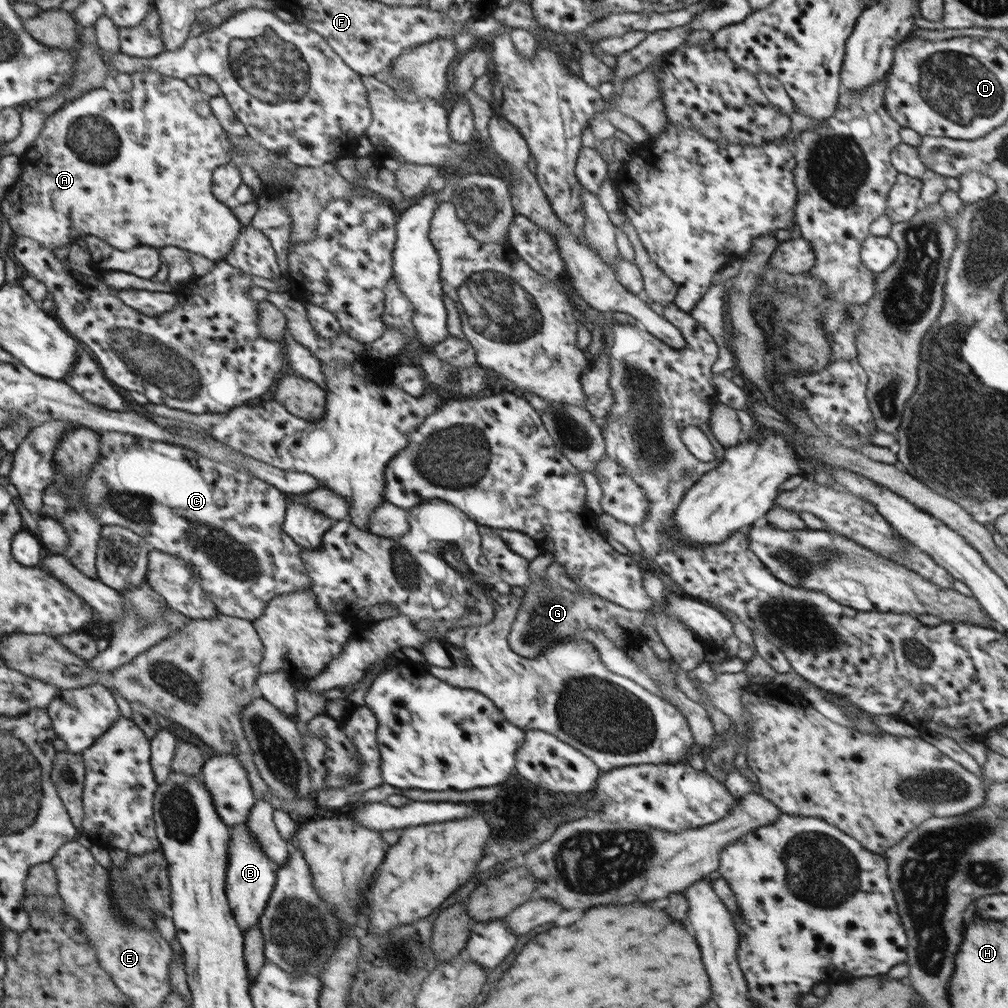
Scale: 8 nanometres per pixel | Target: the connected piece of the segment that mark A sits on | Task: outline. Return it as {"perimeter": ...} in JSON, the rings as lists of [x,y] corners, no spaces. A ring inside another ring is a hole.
{"perimeter":[[[150,70],[130,72],[130,76],[133,89],[127,97],[117,93],[114,86],[112,89],[100,87],[85,92],[80,98],[66,103],[60,110],[49,115],[38,138],[34,140],[27,153],[19,157],[21,168],[26,172],[6,191],[5,202],[1,204],[1,213],[8,218],[11,229],[17,236],[27,236],[37,240],[51,251],[66,243],[74,243],[82,235],[93,234],[119,251],[127,251],[138,245],[148,245],[157,249],[163,246],[175,246],[214,259],[216,262],[224,260],[242,230],[232,210],[224,203],[218,202],[212,192],[213,173],[219,167],[230,164],[232,159],[232,144],[228,142],[225,130],[212,112],[208,98],[200,90],[188,86],[186,81],[166,77],[160,72]]]}

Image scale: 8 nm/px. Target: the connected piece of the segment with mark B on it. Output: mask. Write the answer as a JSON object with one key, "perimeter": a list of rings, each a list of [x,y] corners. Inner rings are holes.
{"perimeter":[[[231,827],[225,894],[232,914],[243,933],[259,924],[259,918],[270,901],[270,896],[273,895],[276,873],[276,864],[263,854],[247,827]]]}

